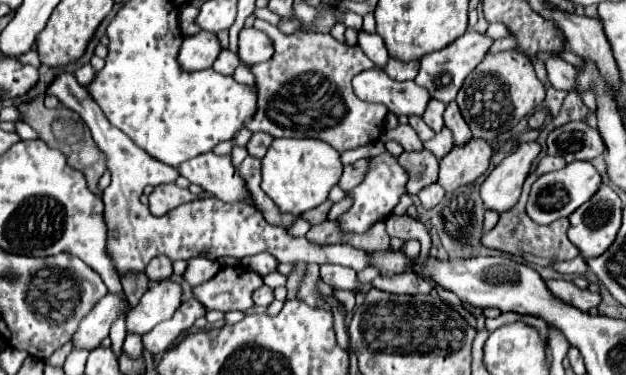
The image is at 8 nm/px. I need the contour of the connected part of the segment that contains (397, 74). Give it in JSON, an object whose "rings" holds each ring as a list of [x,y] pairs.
{"rings":[[[389,58],[389,62],[387,62],[384,70],[386,70],[386,73],[391,79],[396,81],[414,80],[419,72],[419,62],[409,62],[409,64],[405,64],[405,62],[401,62],[401,60]]]}

